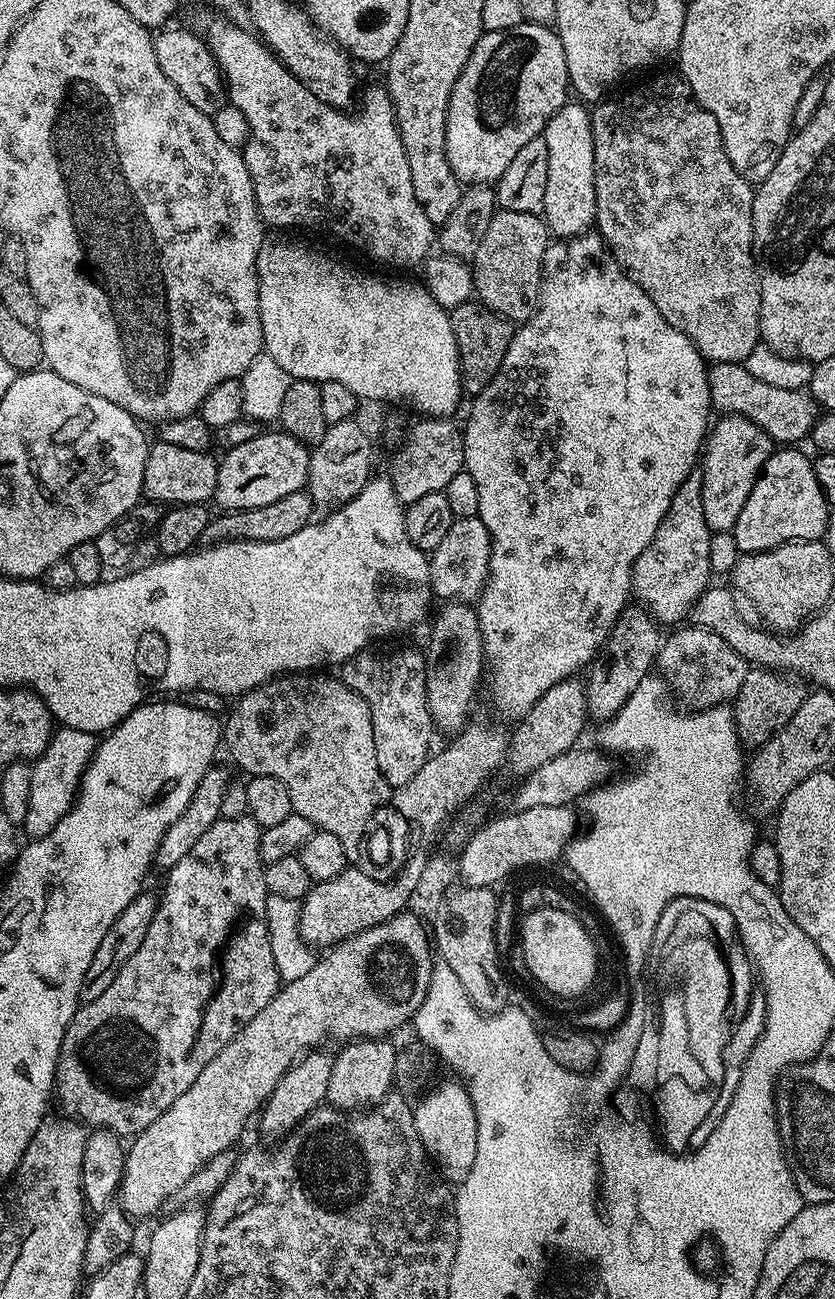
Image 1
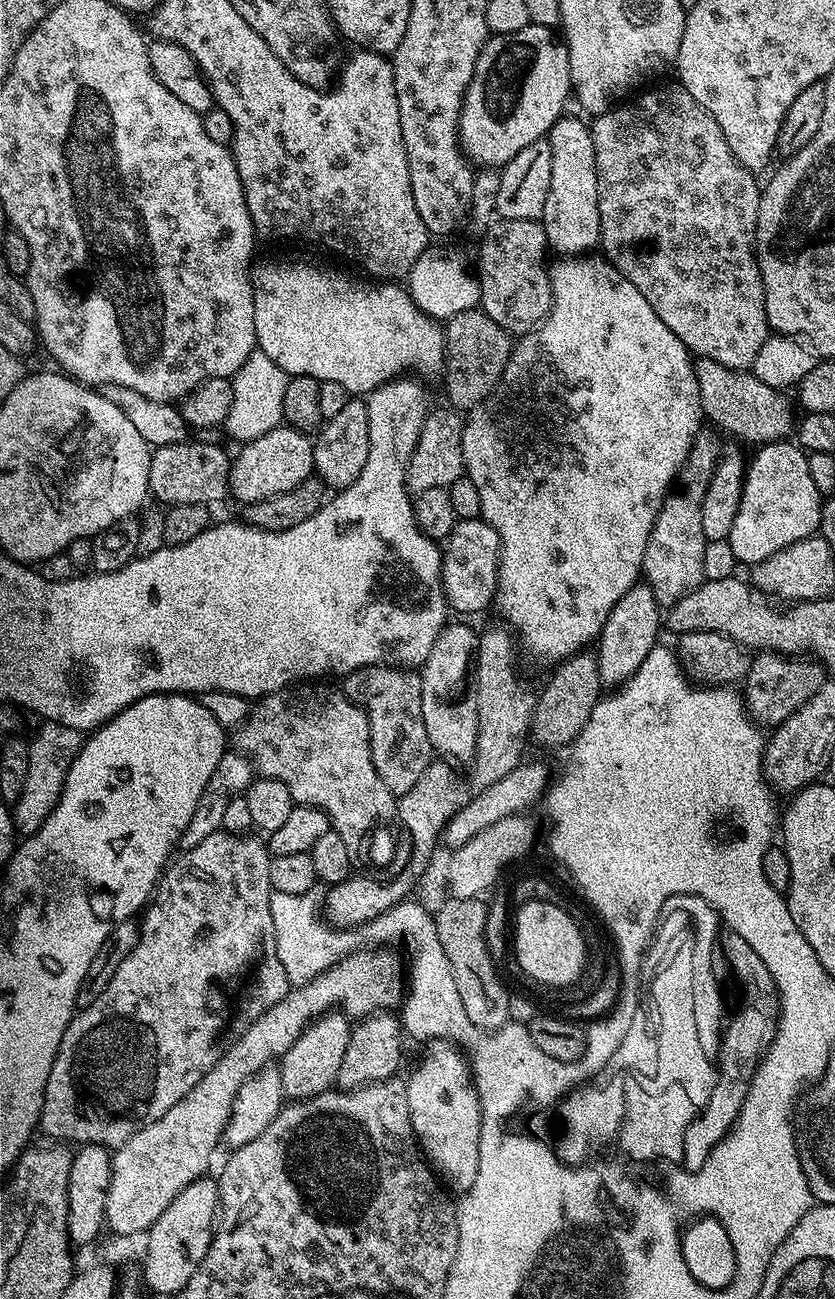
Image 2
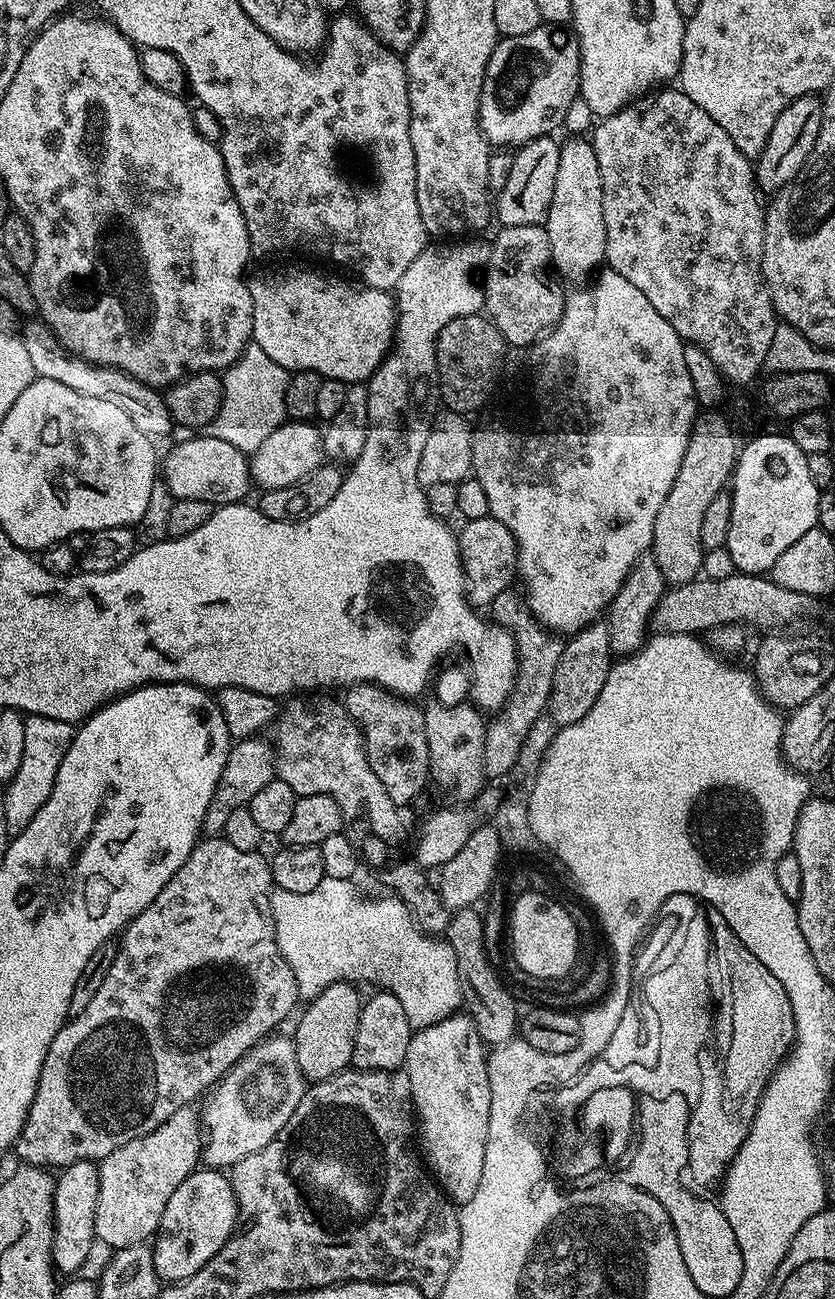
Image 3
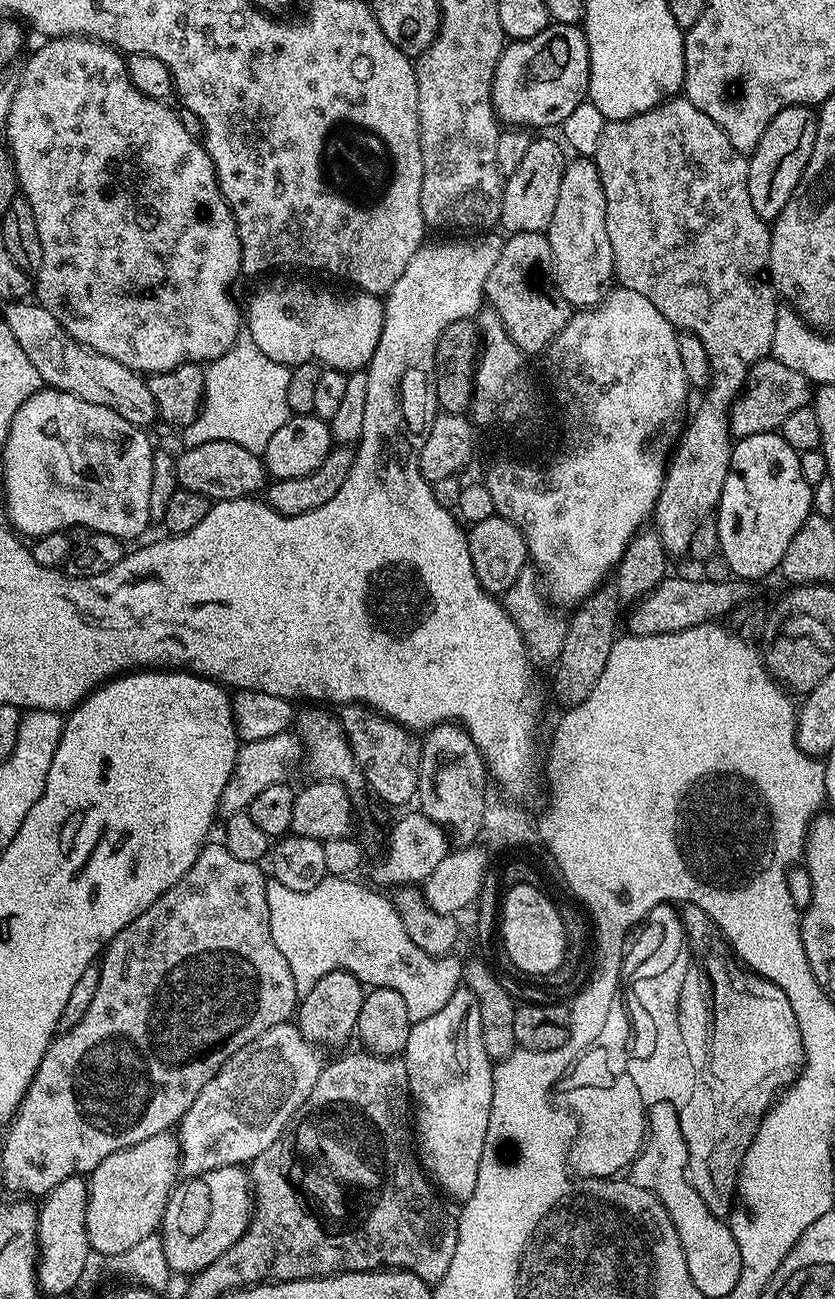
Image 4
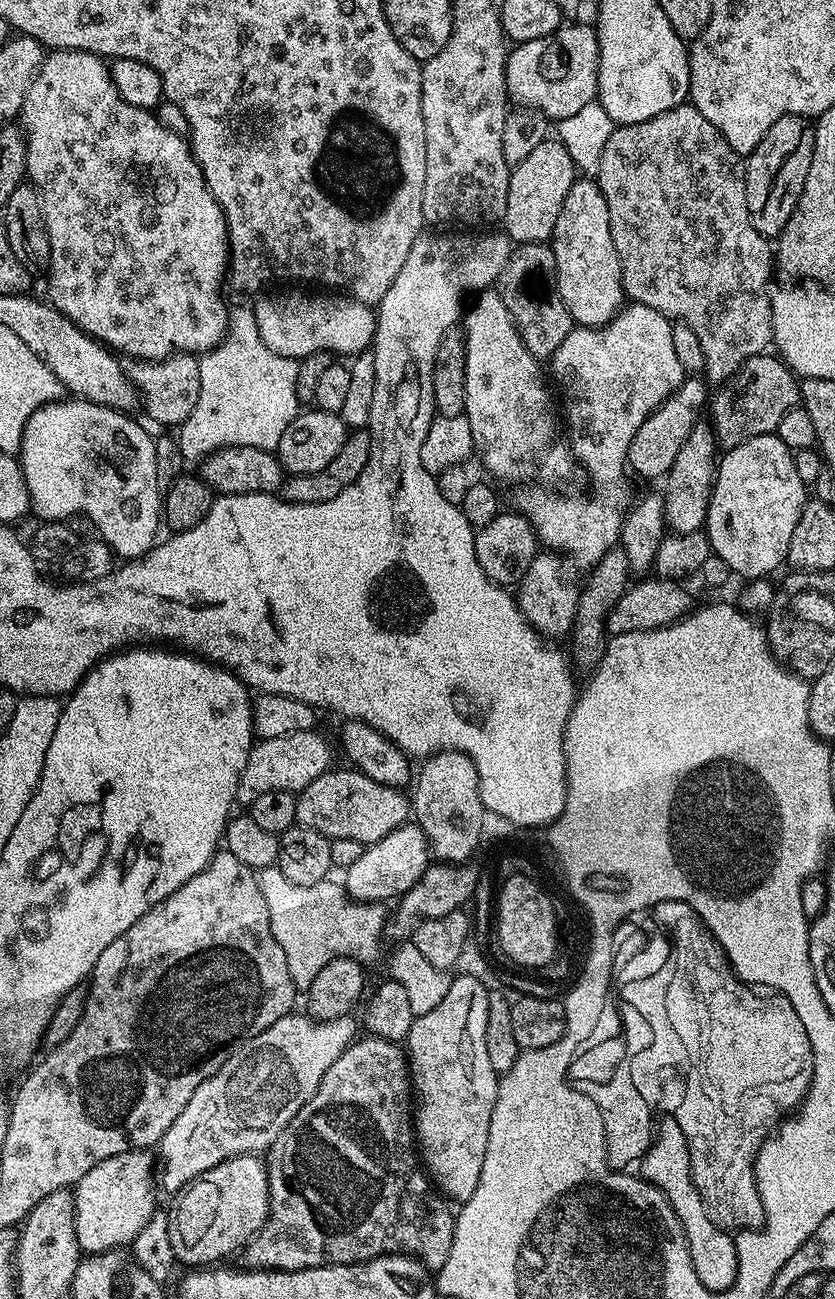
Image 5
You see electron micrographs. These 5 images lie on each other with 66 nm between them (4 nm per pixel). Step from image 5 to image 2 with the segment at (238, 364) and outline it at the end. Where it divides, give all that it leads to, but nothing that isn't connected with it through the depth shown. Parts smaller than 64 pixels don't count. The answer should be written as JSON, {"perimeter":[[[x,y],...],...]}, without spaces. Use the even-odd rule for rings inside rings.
{"perimeter":[[[252,352],[236,375],[231,377],[234,402],[230,405],[230,414],[224,419],[223,431],[228,431],[239,442],[247,442],[281,427],[284,418],[282,398],[286,394],[289,379],[288,373],[283,372],[273,360],[266,358],[264,352]]]}

